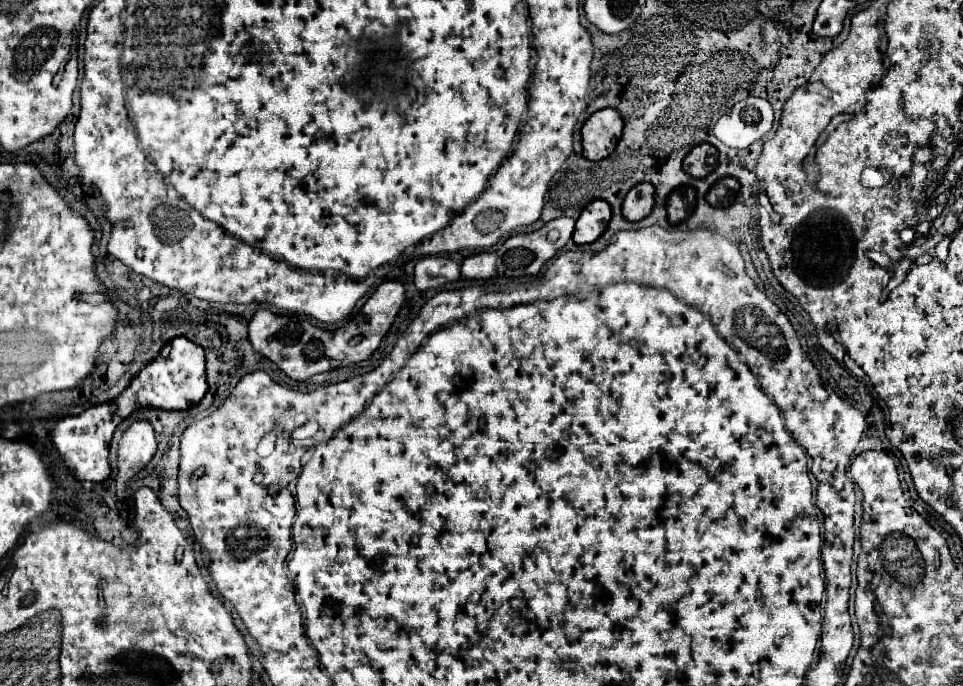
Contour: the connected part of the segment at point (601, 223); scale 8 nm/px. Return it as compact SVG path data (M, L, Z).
M594 200L594 202L590 202L590 204L582 210L580 218L576 220L576 230L574 230L572 240L574 240L576 244L596 242L596 240L604 234L610 218L612 218L610 204L606 204L604 200Z

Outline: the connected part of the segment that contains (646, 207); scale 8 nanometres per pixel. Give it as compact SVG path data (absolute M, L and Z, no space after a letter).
M642 182L628 192L622 204L622 214L630 222L638 222L646 218L652 212L652 208L654 208L654 186L650 182Z

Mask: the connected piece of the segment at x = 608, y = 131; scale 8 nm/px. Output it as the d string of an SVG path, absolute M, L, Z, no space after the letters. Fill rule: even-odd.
M614 108L594 112L582 126L582 146L588 160L602 160L610 156L622 138L624 118Z

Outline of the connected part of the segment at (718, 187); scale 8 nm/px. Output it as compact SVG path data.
M724 178L712 186L712 190L708 192L708 200L712 202L714 208L728 208L734 204L738 192L740 192L738 180L736 178Z

